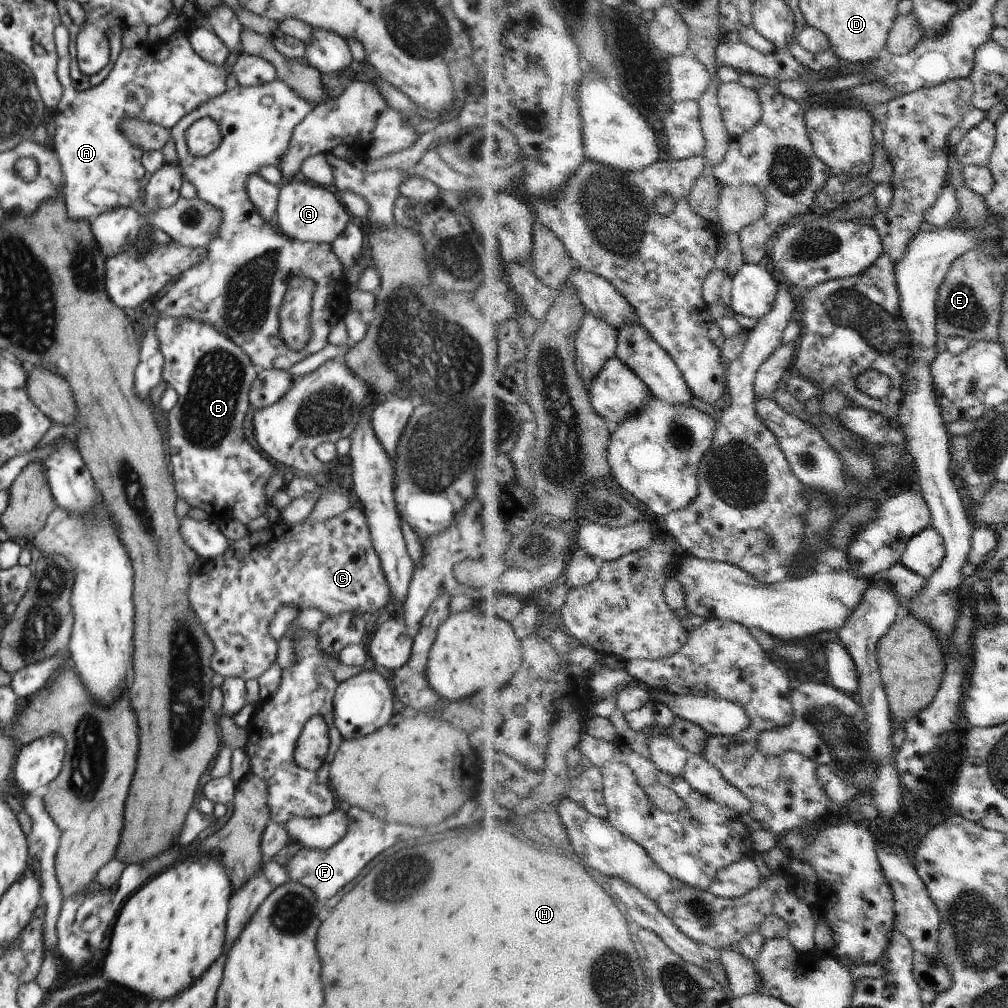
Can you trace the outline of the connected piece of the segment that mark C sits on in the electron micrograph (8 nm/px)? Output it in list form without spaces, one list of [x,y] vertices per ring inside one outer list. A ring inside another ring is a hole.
[[[350,507],[346,512],[340,514],[340,516],[334,516],[334,518],[328,518],[326,522],[308,522],[306,519],[300,523],[288,523],[276,521],[270,523],[270,525],[262,530],[255,532],[248,532],[244,538],[236,540],[236,542],[229,542],[228,548],[222,552],[222,554],[215,556],[214,558],[203,560],[197,571],[193,573],[190,581],[190,588],[188,588],[188,602],[190,602],[190,608],[192,612],[196,614],[200,626],[204,628],[204,632],[208,634],[208,638],[212,640],[214,644],[214,654],[212,660],[210,660],[210,666],[214,673],[220,674],[224,678],[238,677],[242,680],[259,679],[268,668],[270,668],[273,662],[278,658],[278,640],[272,638],[272,634],[268,632],[268,626],[276,614],[276,610],[280,606],[290,606],[294,604],[298,608],[298,614],[302,610],[308,610],[308,608],[318,608],[325,617],[336,616],[343,612],[352,612],[352,614],[362,614],[362,616],[369,616],[374,614],[382,608],[388,607],[389,603],[392,603],[392,594],[390,594],[390,588],[386,582],[386,576],[384,574],[381,560],[376,549],[372,546],[372,538],[370,538],[370,529],[368,528],[367,517],[363,513],[363,510],[358,507]]]

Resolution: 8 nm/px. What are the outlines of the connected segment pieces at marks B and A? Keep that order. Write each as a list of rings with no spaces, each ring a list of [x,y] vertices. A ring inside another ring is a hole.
[[[160,318],[156,322],[156,338],[164,355],[163,382],[178,393],[178,402],[168,411],[168,448],[176,494],[192,508],[200,508],[200,502],[224,504],[226,512],[230,512],[233,519],[248,525],[254,518],[266,514],[269,504],[264,486],[268,486],[268,480],[277,472],[246,440],[242,427],[244,416],[250,408],[250,388],[259,369],[242,348],[218,332],[218,328],[212,324],[192,322],[190,318]]]
[[[60,24],[54,30],[54,42],[58,54],[58,78],[63,86],[64,94],[56,107],[55,122],[56,132],[53,136],[52,146],[57,154],[57,158],[64,172],[64,197],[68,218],[72,222],[91,222],[104,212],[115,208],[134,208],[138,216],[148,225],[163,230],[170,236],[171,240],[186,247],[204,247],[212,242],[216,236],[216,230],[222,224],[222,214],[216,206],[211,206],[208,202],[200,200],[198,196],[186,200],[179,197],[172,206],[160,208],[156,212],[148,210],[144,199],[140,196],[140,186],[142,178],[146,176],[145,168],[141,163],[142,152],[140,146],[132,144],[120,130],[120,124],[128,118],[142,120],[148,124],[160,124],[166,129],[171,129],[181,117],[190,114],[200,106],[202,102],[208,102],[212,98],[218,98],[226,88],[226,80],[232,74],[239,84],[244,88],[252,86],[264,86],[268,82],[277,79],[277,69],[272,62],[268,62],[259,55],[239,54],[234,65],[222,64],[214,66],[206,62],[196,54],[190,40],[186,36],[176,36],[176,38],[166,38],[166,40],[148,40],[144,44],[138,44],[134,48],[124,48],[120,50],[120,56],[116,60],[115,66],[108,73],[108,76],[98,86],[88,90],[76,90],[72,86],[70,76],[70,34],[68,29]]]

